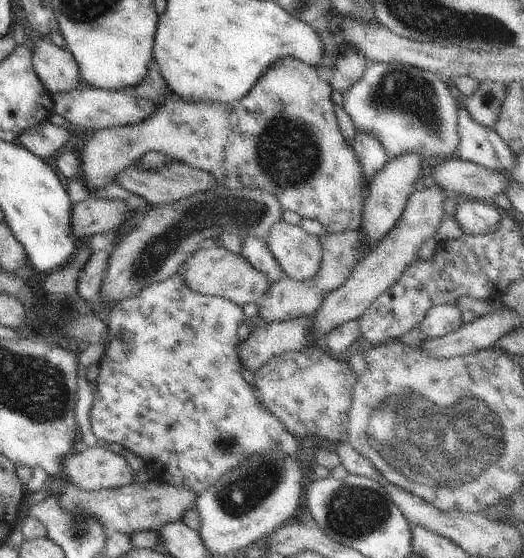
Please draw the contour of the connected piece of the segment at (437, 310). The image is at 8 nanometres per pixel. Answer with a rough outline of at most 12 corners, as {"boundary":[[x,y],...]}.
{"boundary":[[455,304],[432,306],[420,322],[429,339],[462,325]]}

